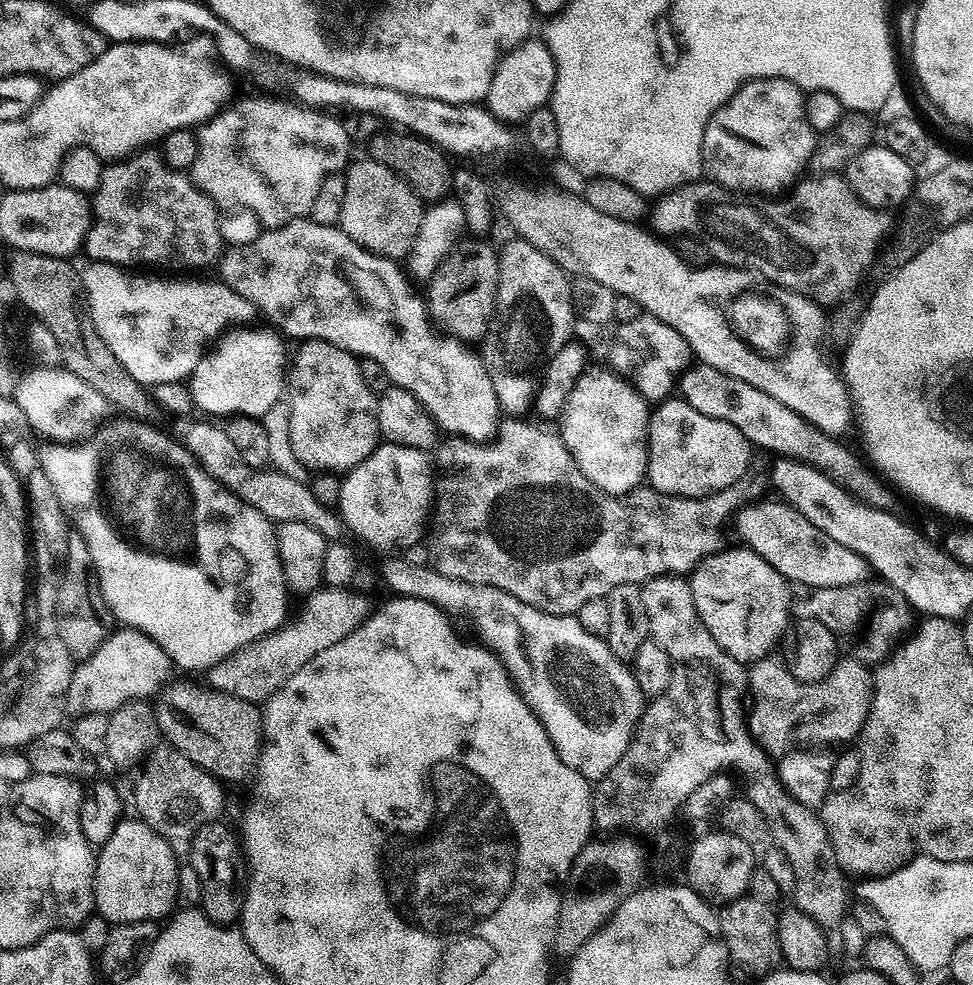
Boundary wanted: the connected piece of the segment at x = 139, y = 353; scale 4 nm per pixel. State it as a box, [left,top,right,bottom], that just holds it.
[82,262,250,386]

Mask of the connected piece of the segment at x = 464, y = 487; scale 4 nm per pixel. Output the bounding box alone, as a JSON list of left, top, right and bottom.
[430,418,765,616]

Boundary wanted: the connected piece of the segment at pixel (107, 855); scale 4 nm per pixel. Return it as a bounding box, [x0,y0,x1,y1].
[94,819,180,925]

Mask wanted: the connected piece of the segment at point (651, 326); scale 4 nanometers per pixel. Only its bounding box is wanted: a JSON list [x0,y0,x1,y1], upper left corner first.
[610,314,694,402]

